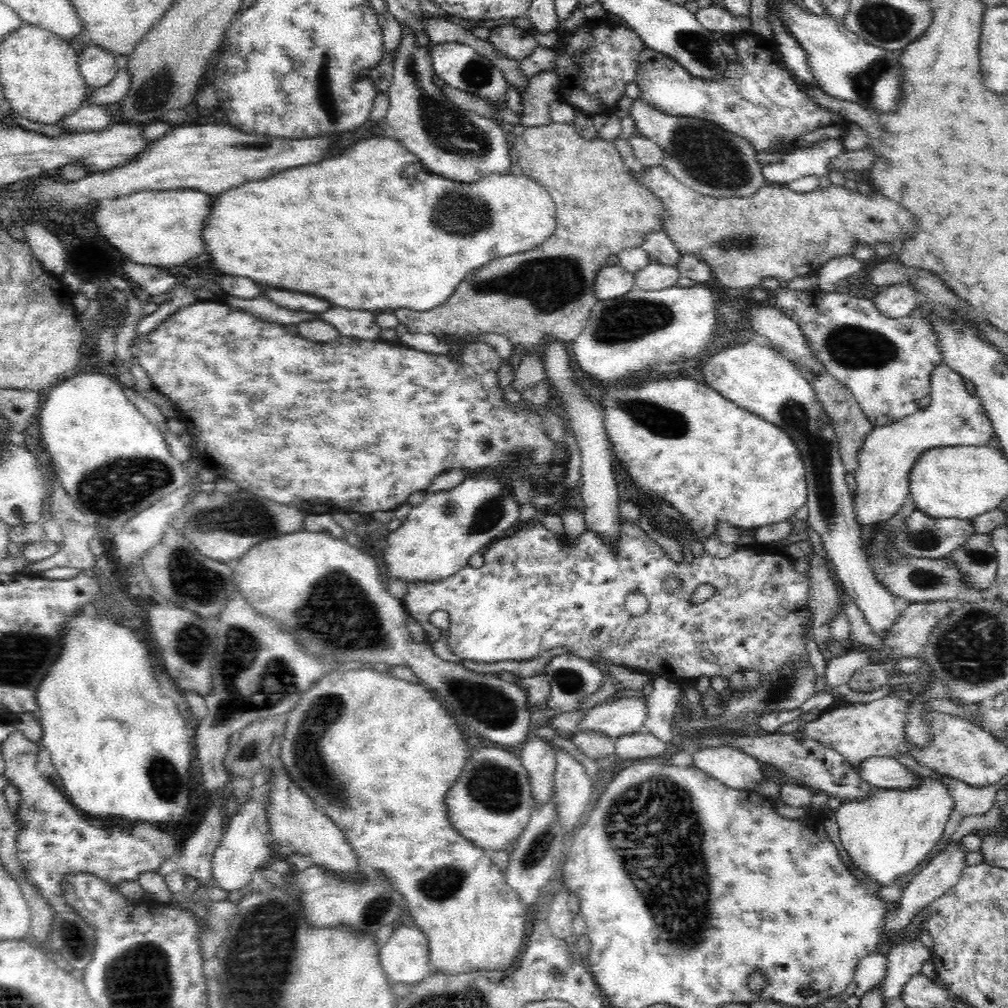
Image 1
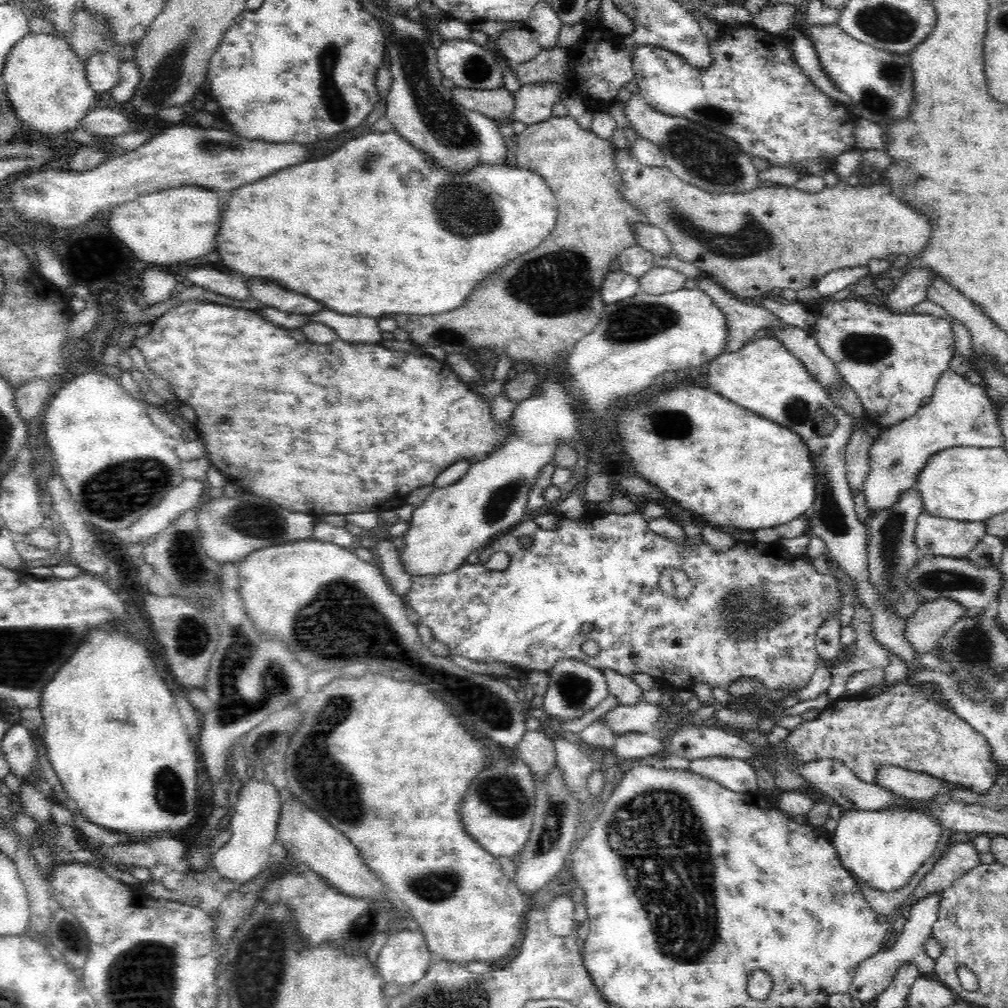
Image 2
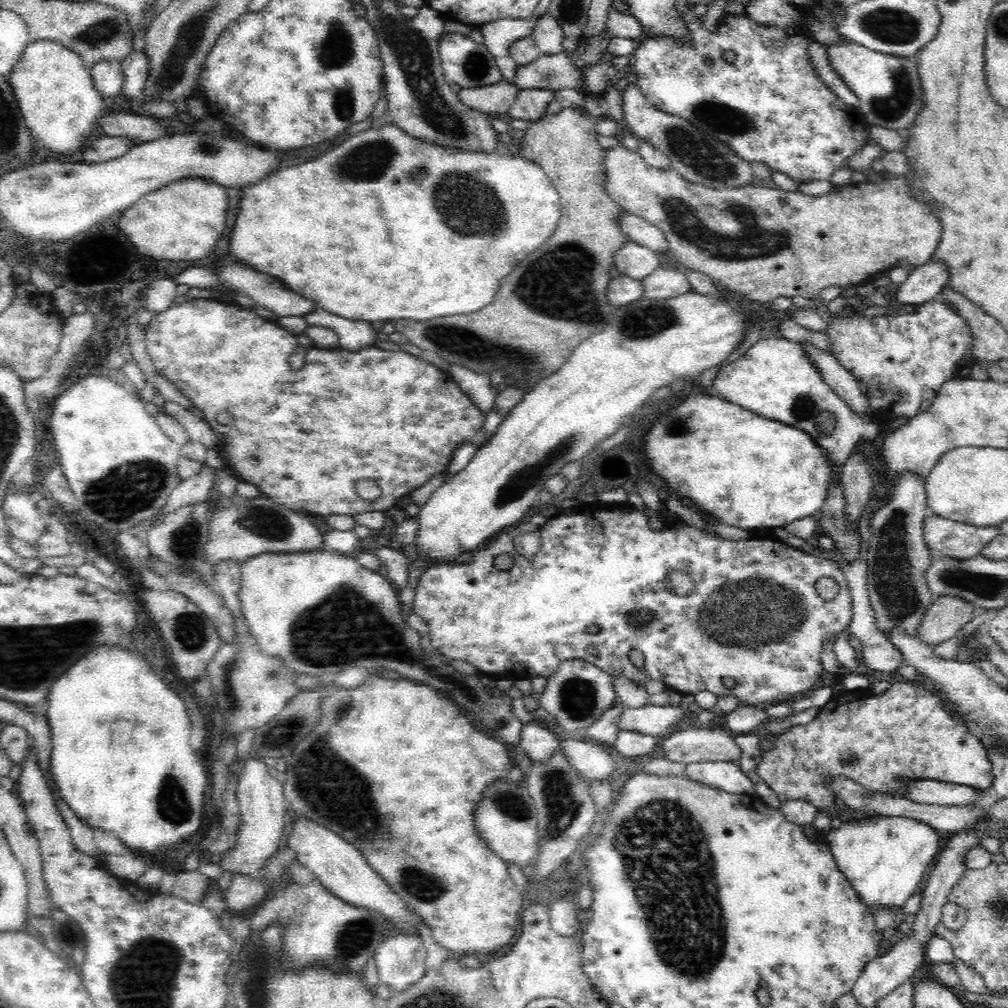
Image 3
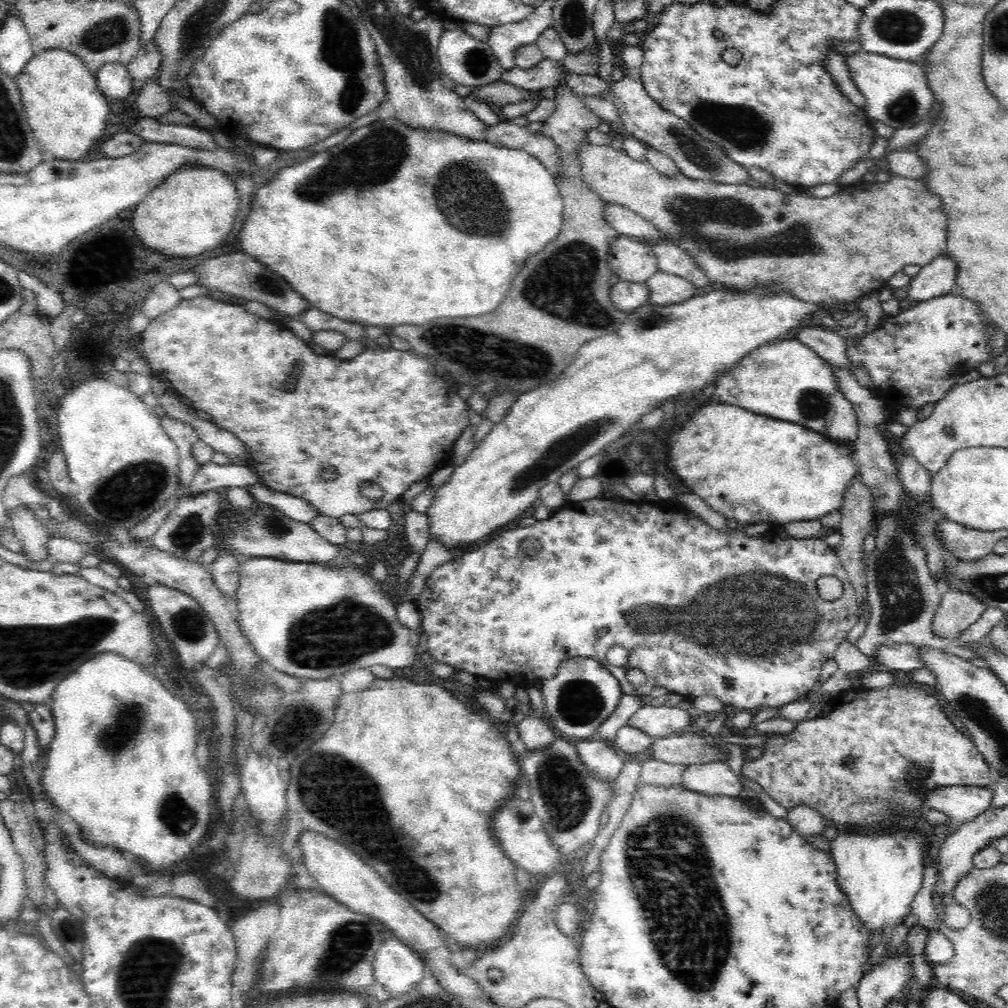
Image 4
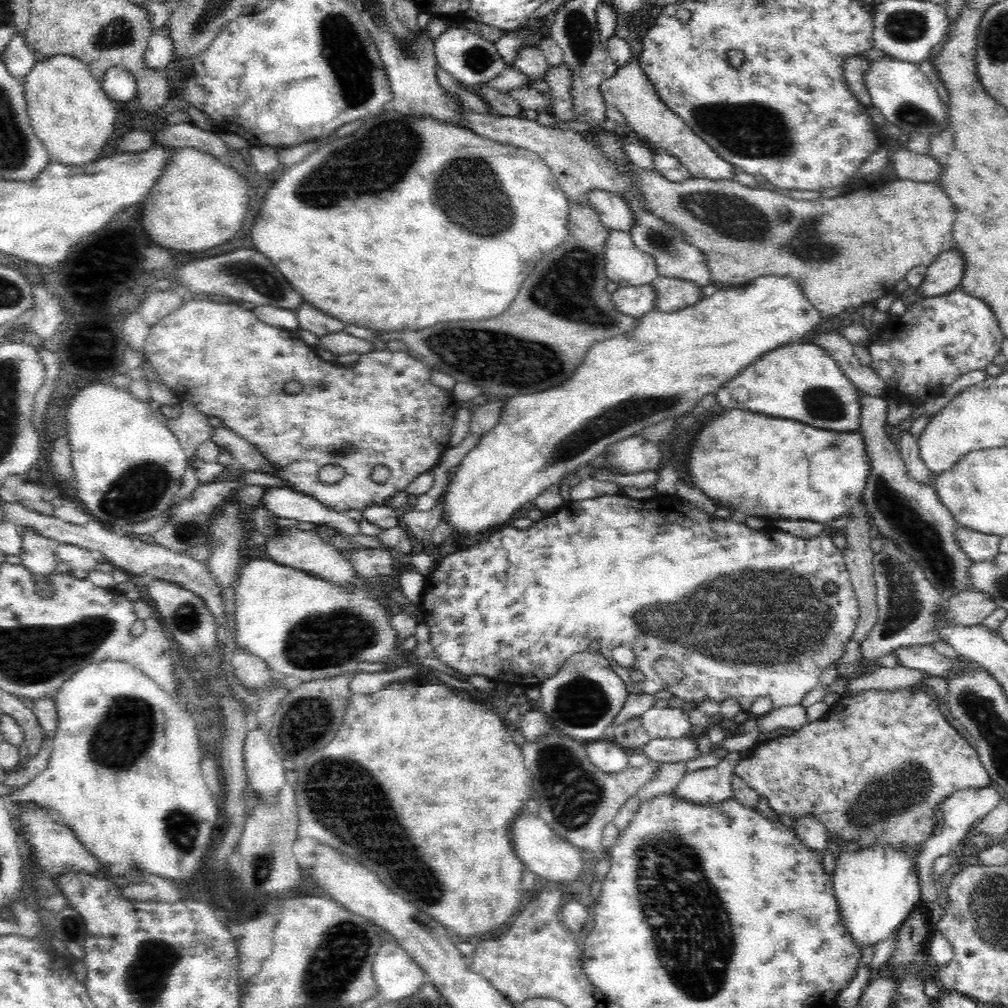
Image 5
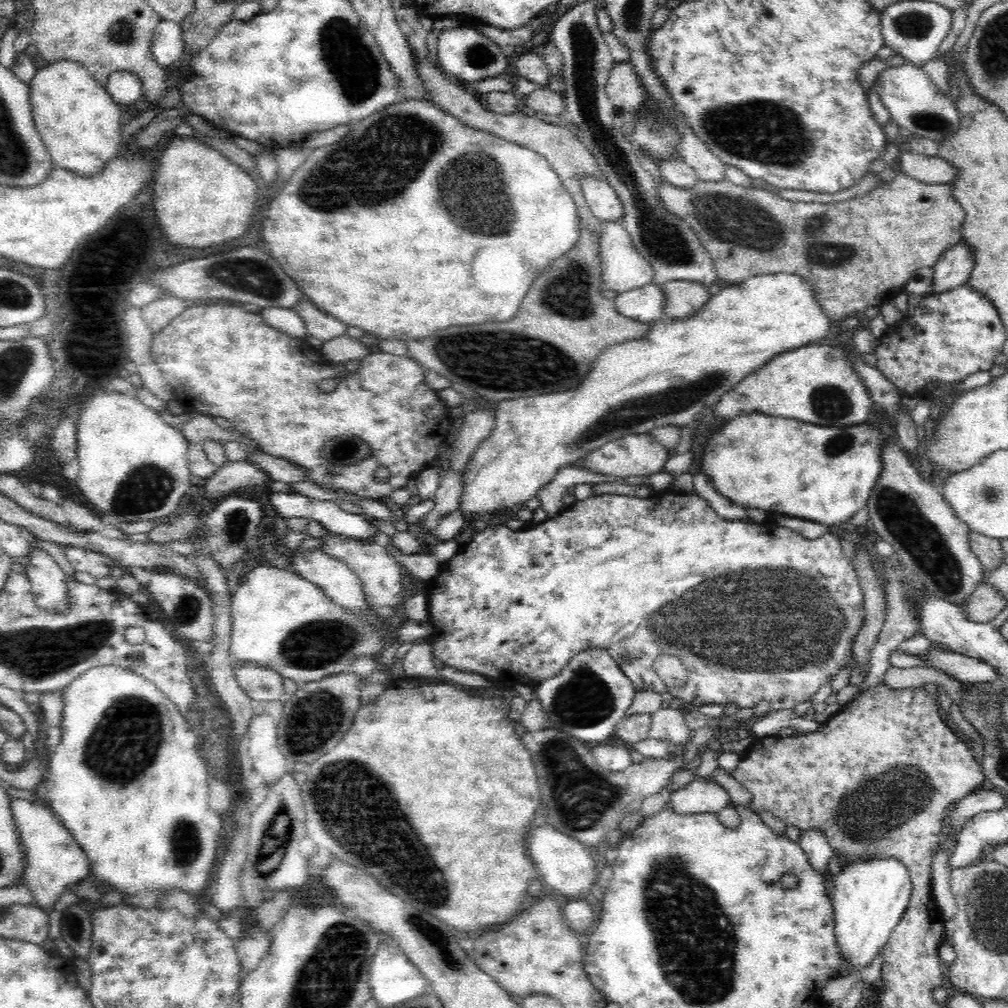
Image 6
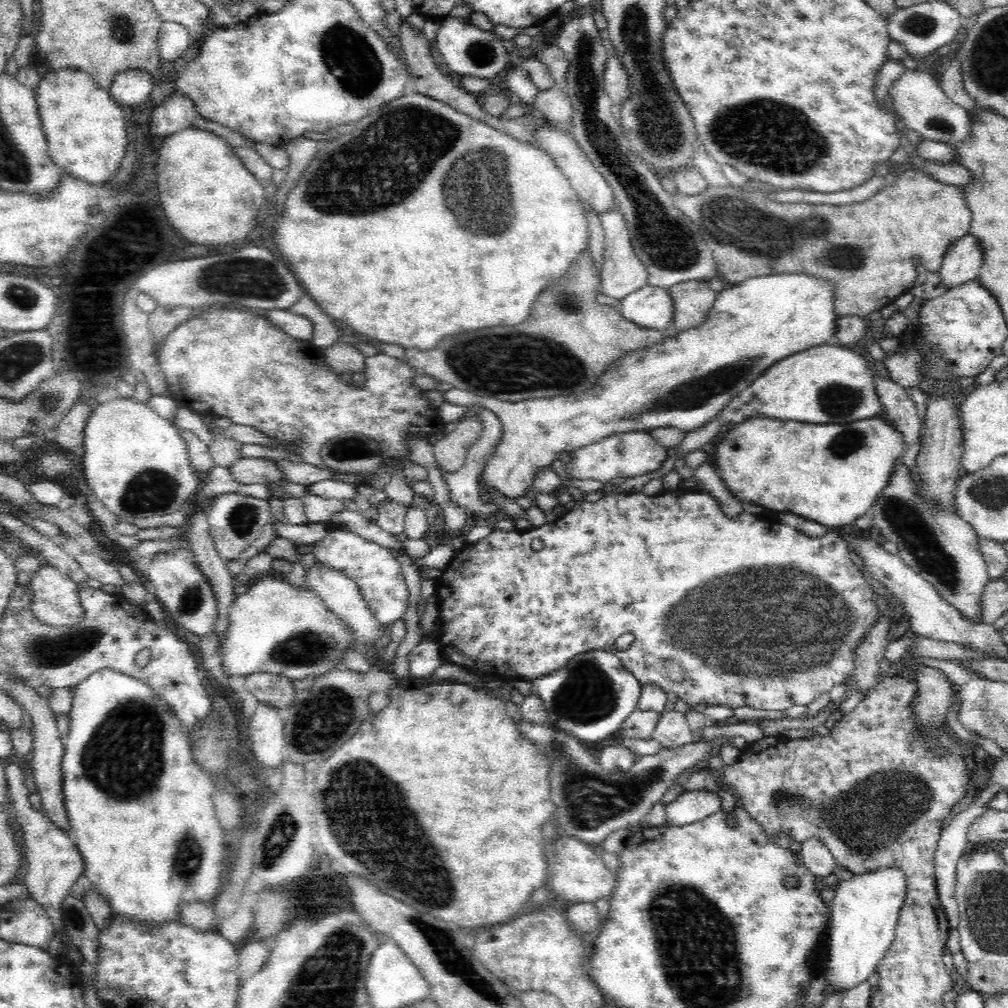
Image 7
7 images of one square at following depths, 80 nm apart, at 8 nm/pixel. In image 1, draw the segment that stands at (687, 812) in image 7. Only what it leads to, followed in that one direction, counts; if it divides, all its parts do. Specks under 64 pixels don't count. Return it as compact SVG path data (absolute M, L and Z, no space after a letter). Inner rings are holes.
M729 746L693 751L692 767L719 780L728 788L746 791L749 794L763 779L762 764L753 756Z

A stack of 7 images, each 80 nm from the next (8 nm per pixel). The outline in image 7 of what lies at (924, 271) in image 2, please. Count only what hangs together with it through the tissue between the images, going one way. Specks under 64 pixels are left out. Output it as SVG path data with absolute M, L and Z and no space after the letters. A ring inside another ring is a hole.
M968 233L956 239L944 255L940 272L941 283L950 289L974 280L980 274L984 251L976 236Z

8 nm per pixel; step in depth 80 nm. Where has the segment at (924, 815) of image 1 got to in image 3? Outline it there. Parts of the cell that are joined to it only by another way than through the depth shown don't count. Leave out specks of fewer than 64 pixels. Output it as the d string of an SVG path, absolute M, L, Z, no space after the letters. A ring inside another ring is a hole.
M866 814L843 819L839 828L832 828L825 836L838 868L857 892L861 903L869 910L876 912L878 906L894 908L894 910L903 908L906 901L914 894L914 890L918 888L918 884L924 876L924 870L928 868L928 864L934 860L934 856L940 850L940 842L938 842L940 834L942 833L936 831L929 824L913 818Z

